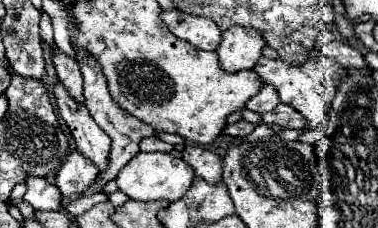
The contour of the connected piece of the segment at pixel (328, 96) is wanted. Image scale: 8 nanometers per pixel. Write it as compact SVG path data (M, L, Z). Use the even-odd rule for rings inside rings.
M262 57L254 71L262 77L264 83L270 83L274 85L274 89L278 91L280 99L286 101L288 105L292 105L296 111L302 113L302 117L306 119L306 129L314 129L318 125L322 125L328 117L328 109L330 109L330 103L338 91L338 85L340 85L340 79L342 79L342 73L330 65L332 61L328 59L320 59L320 57L310 57L304 65L300 67L294 67L294 65L288 65L284 63L282 59L266 59Z

